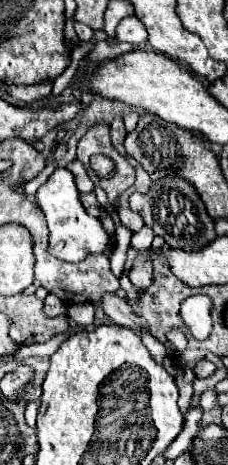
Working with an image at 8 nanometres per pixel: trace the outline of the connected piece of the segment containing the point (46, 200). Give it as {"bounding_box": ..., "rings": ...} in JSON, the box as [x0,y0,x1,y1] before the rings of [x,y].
{"bounding_box":[37,167,113,263],"rings":[[[59,167],[51,173],[51,177],[37,191],[37,203],[43,209],[49,223],[49,251],[53,257],[77,263],[89,253],[103,253],[107,257],[113,253],[113,237],[103,229],[97,217],[87,215],[79,201],[75,179],[67,169]]]}

